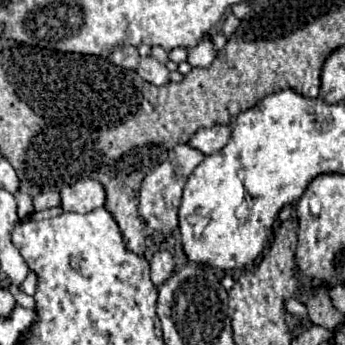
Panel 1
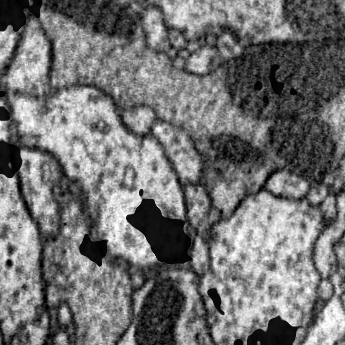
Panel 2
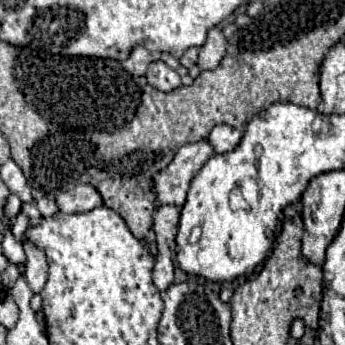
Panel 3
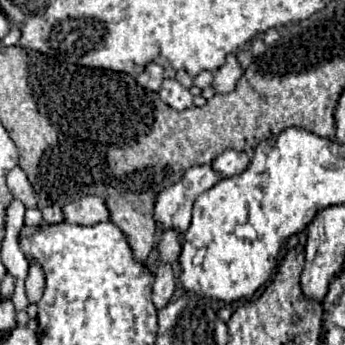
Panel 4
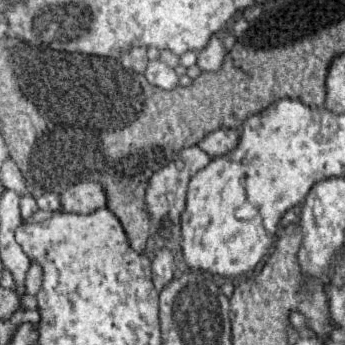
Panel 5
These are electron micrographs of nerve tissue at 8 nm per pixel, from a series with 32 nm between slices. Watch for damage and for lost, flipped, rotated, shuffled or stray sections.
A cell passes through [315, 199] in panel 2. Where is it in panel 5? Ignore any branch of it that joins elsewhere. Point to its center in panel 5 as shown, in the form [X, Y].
[48, 201]

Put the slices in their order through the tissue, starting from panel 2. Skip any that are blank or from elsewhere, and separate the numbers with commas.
2, 3, 4, 5, 1

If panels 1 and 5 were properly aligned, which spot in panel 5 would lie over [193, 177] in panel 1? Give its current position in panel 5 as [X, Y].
[197, 181]

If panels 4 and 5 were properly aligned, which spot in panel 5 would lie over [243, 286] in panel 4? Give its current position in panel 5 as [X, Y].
[243, 262]

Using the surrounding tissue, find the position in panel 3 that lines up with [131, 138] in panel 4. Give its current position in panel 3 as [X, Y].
[121, 122]

